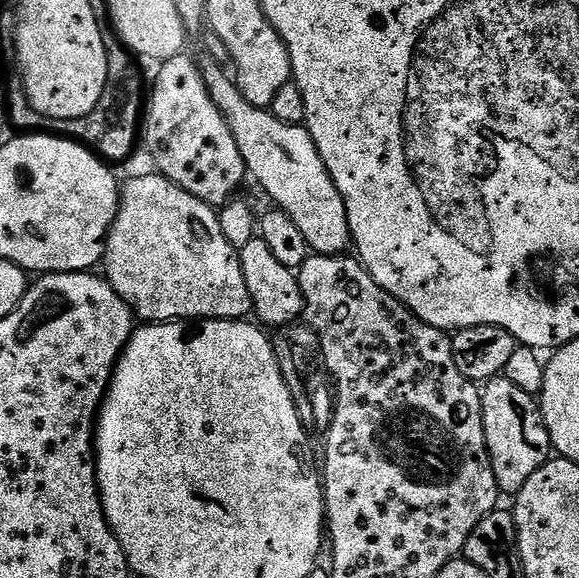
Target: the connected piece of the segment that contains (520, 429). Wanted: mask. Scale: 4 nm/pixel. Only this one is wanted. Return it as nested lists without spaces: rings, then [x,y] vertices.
[[[498,377],[484,384],[481,397],[483,429],[489,450],[489,460],[497,478],[497,486],[509,497],[516,496],[529,478],[545,466],[554,454],[553,442],[541,416],[538,400],[523,393],[510,379]]]

